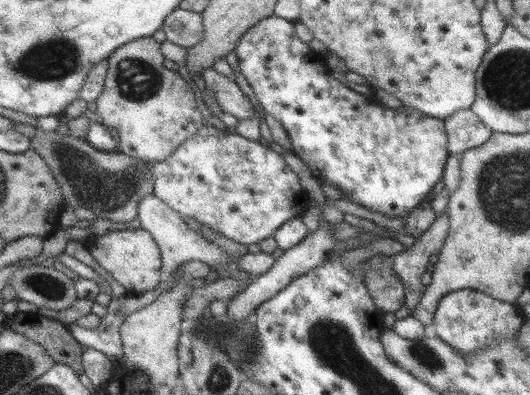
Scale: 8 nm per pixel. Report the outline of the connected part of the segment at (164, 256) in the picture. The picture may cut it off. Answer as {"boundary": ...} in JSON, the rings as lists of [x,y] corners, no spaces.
{"boundary":[[[153,194],[144,196],[139,201],[136,219],[139,220],[139,226],[152,236],[152,239],[158,246],[162,280],[166,280],[171,272],[187,261],[199,261],[208,266],[219,265],[219,263],[225,265],[228,262],[223,250],[219,250],[220,248],[216,244],[209,242],[201,234],[188,228],[178,212],[175,212]]]}

